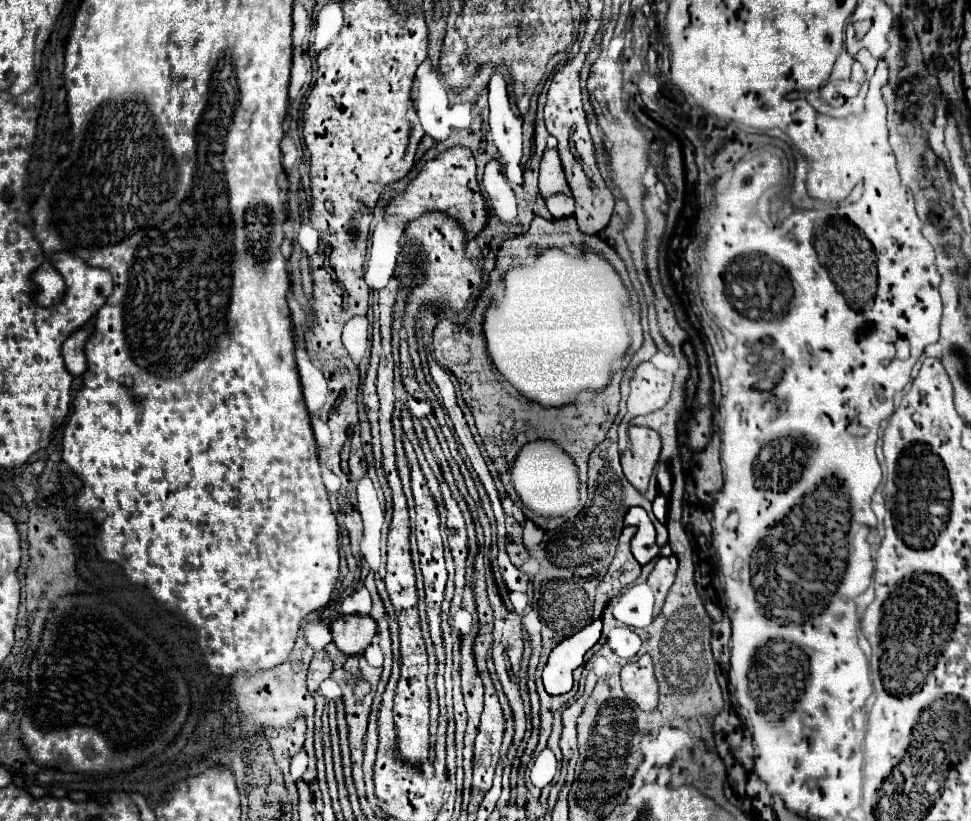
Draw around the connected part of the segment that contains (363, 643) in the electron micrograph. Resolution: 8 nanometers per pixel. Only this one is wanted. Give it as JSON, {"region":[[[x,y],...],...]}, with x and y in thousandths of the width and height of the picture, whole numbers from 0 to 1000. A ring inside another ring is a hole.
{"region":[[[348,750],[342,758],[344,784],[350,794],[358,799],[369,799],[377,792],[387,772],[387,758],[381,750]]]}

